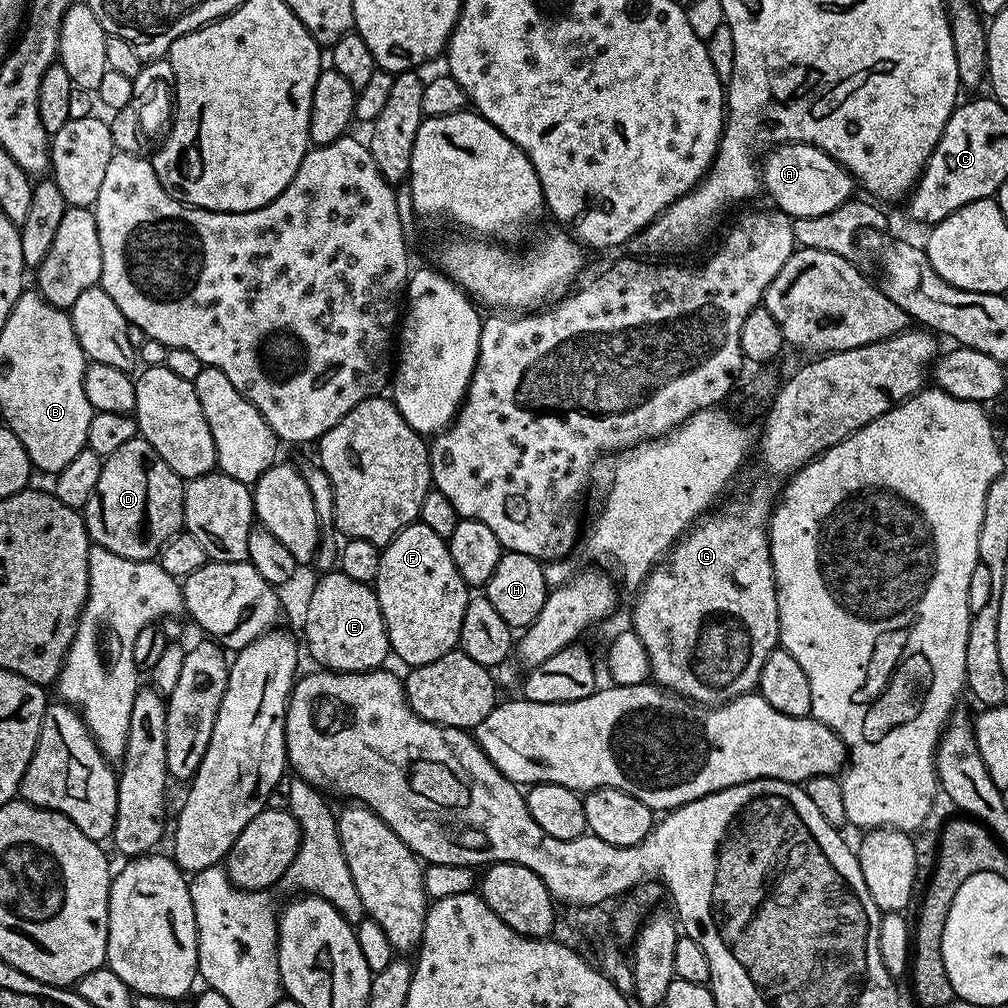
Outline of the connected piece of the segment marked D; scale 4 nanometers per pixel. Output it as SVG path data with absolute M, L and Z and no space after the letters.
M142 438L122 442L114 454L103 457L102 474L98 474L98 486L82 510L84 525L88 531L89 541L97 548L110 550L118 558L131 560L151 560L168 541L175 538L184 528L184 485L185 481Z

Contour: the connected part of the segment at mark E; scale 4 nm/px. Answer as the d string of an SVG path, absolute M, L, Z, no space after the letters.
M339 570L323 573L304 608L304 640L319 667L333 672L370 672L390 656L388 631L375 591Z

